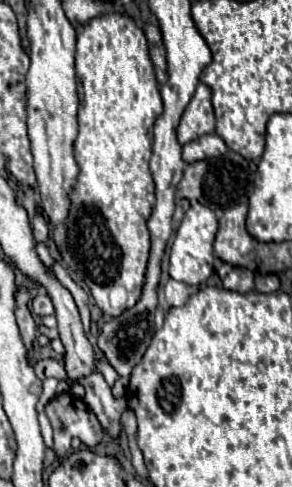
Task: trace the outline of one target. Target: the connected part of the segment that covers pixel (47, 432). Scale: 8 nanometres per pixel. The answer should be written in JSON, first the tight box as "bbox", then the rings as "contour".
{"bbox":[38,412,53,448],"contour":[[[44,412],[38,415],[38,420],[40,423],[41,433],[44,439],[46,448],[53,446],[53,429]]]}

